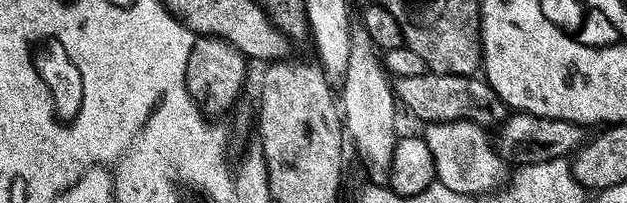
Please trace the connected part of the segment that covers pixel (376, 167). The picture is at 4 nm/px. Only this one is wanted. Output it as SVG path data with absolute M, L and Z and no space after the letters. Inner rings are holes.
M361 23L352 24L350 29L349 62L339 101L344 130L363 157L370 175L368 178L374 184L384 184L390 174L393 149L399 138L396 127L397 98L371 35Z

